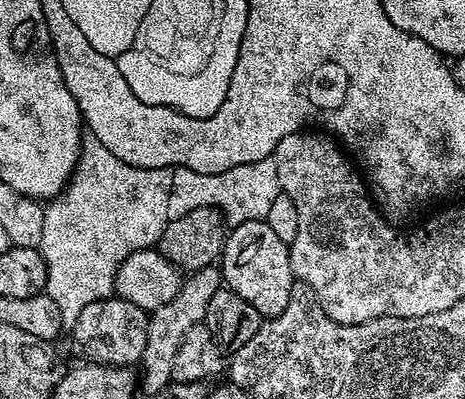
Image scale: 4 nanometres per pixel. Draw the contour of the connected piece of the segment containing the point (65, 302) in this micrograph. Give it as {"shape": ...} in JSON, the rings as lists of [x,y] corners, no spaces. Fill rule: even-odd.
{"shape":[[[83,132],[82,150],[66,188],[47,204],[43,211],[43,241],[40,246],[46,264],[44,290],[60,307],[63,326],[72,327],[80,319],[80,311],[91,303],[115,296],[114,280],[120,263],[141,249],[153,249],[158,244],[164,227],[171,221],[168,215],[168,195],[172,191],[172,172],[151,171],[132,167],[124,159],[116,159],[100,139]]]}

